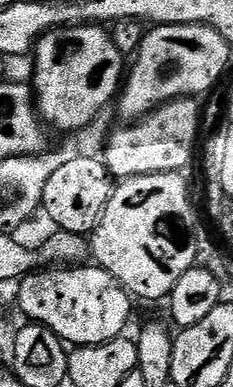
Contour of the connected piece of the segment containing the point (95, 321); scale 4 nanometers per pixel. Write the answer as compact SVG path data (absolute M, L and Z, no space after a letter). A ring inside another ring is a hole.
M74 265L57 269L32 272L19 280L16 303L29 322L42 324L59 335L65 344L101 345L125 334L124 330L132 315L133 300L124 286L120 285L109 272L97 265Z

